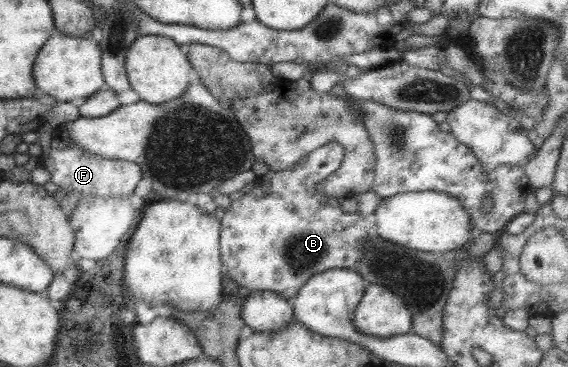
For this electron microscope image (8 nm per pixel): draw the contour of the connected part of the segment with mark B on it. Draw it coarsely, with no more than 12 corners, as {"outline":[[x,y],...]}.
{"outline":[[325,144],[258,176],[220,220],[223,269],[290,299],[355,267],[368,225],[319,187]]}

